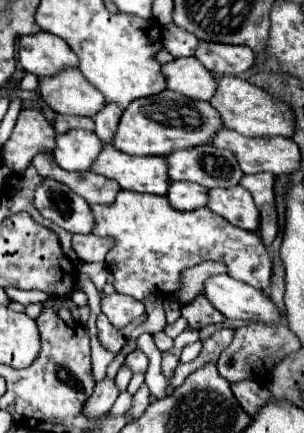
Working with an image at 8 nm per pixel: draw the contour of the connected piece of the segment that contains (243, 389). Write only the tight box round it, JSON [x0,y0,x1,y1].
[231,379,271,417]

